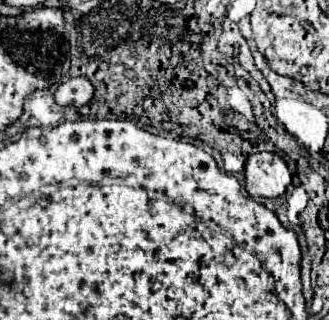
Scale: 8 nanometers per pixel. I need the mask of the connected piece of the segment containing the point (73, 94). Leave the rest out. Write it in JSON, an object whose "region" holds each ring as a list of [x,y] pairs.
{"region":[[[69,78],[55,92],[59,106],[83,106],[93,98],[93,84],[87,78]]]}

